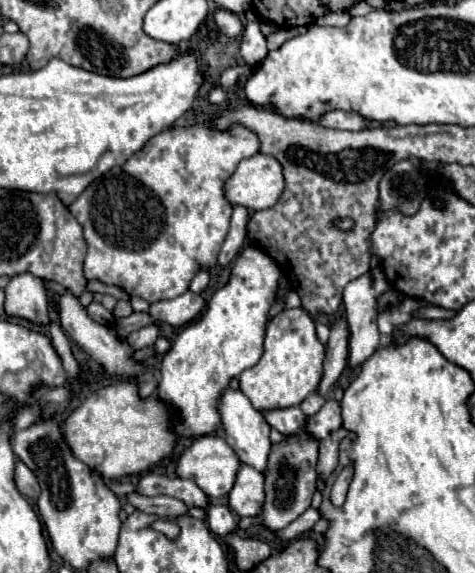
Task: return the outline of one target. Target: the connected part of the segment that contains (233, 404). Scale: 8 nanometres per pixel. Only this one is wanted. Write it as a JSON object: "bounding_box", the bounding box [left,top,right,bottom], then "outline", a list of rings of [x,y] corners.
{"bounding_box":[220,388,270,472],"outline":[[[226,388],[222,400],[220,400],[220,414],[222,414],[222,426],[226,430],[226,442],[236,450],[238,458],[256,468],[258,472],[266,472],[266,458],[270,454],[270,424],[264,420],[262,412],[254,410],[250,400],[240,392],[240,390],[230,390]]]}

